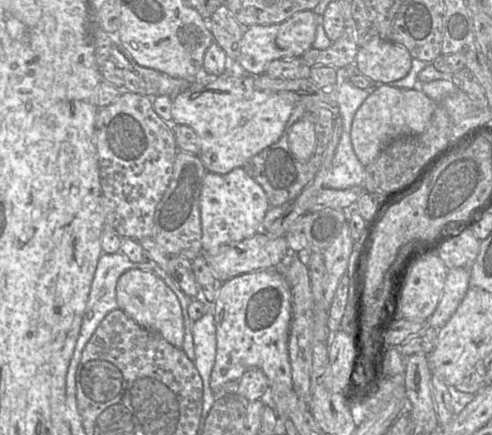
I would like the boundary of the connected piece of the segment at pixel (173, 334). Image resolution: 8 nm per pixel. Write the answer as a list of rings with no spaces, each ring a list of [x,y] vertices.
[[[140,269],[127,270],[118,279],[116,300],[117,308],[139,326],[157,332],[174,347],[182,347],[184,340],[182,309],[174,292],[159,277]]]

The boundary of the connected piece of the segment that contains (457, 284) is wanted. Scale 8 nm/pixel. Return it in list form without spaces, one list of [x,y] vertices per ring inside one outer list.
[[[470,267],[448,270],[442,297],[428,319],[428,325],[441,328],[451,318],[464,298],[470,278]]]

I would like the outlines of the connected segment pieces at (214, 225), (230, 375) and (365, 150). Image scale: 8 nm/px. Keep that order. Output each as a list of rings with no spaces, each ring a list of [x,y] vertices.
[[[239,167],[226,174],[211,172],[205,174],[201,186],[199,208],[202,252],[209,252],[257,234],[270,204],[263,188],[244,171],[243,167]]]
[[[276,268],[245,273],[222,283],[213,303],[216,329],[216,357],[211,372],[210,387],[214,394],[222,391],[225,383],[239,381],[252,367],[261,369],[269,382],[265,404],[275,409],[277,398],[293,391],[288,353],[292,318],[291,288]]]
[[[377,85],[358,108],[352,121],[351,142],[361,164],[368,166],[394,140],[423,133],[437,105],[419,89]]]

